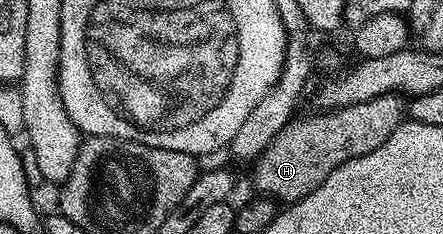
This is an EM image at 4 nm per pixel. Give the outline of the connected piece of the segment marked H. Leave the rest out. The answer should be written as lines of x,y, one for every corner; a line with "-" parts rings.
393,93
315,114
305,119
293,117
255,160
252,183
259,194
287,205
314,193
314,189
318,189
318,185
322,185
322,181
326,181
338,165
354,157
374,153
378,145
386,142
394,129
405,122
406,103
399,94

